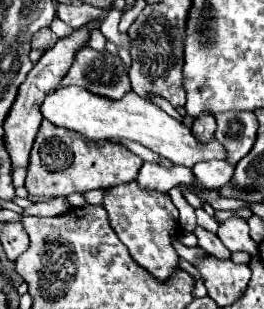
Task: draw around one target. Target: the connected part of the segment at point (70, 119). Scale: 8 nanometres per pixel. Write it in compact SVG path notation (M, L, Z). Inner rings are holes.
M59 87L41 103L41 115L53 125L77 131L91 141L111 141L115 137L137 141L153 153L183 167L193 167L195 163L209 159L225 159L223 147L217 143L217 139L201 145L191 135L191 129L167 115L155 103L135 95L135 91L129 91L123 95L123 99L103 99L103 95L91 95L91 91L83 87Z

